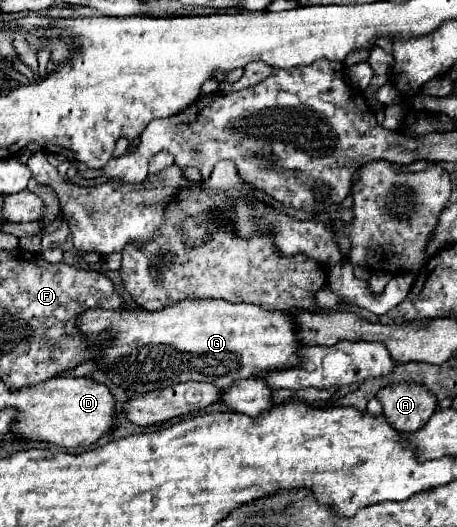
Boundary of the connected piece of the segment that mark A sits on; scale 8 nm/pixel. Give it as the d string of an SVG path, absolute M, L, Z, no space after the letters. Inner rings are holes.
M393 384L381 388L375 396L389 424L399 432L417 432L435 412L435 396L417 384Z

